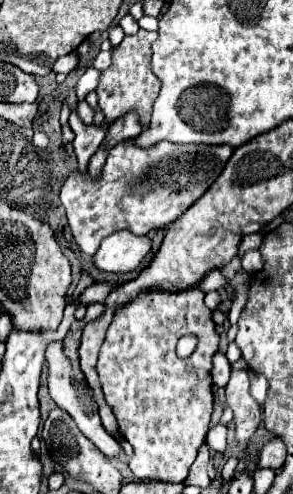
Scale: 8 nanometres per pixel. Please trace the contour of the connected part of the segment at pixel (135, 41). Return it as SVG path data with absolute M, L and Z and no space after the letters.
M140 29L136 35L126 35L122 43L112 49L112 63L108 69L102 71L100 85L96 89L100 109L108 123L114 123L116 119L128 113L136 113L140 117L142 131L150 127L148 121L150 121L152 106L161 88L161 83L152 73L152 65L150 65L150 53L154 41L156 41L156 31Z

